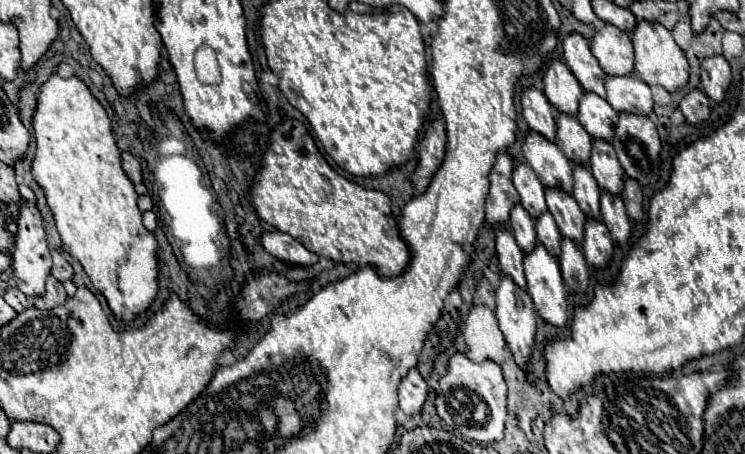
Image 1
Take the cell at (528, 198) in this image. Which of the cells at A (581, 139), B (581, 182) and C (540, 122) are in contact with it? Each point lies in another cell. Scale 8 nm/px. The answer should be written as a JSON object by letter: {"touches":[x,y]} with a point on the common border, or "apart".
{"A":"apart","B":"apart","C":"apart"}

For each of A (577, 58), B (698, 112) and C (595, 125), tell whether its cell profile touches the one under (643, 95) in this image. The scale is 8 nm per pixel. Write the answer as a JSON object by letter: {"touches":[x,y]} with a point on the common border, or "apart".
{"A":{"touches":[604,87]},"B":"apart","C":{"touches":[611,105]}}

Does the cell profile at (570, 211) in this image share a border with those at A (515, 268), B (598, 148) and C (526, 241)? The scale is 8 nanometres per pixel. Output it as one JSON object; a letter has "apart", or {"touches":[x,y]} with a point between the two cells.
{"A":"apart","B":"apart","C":"apart"}

